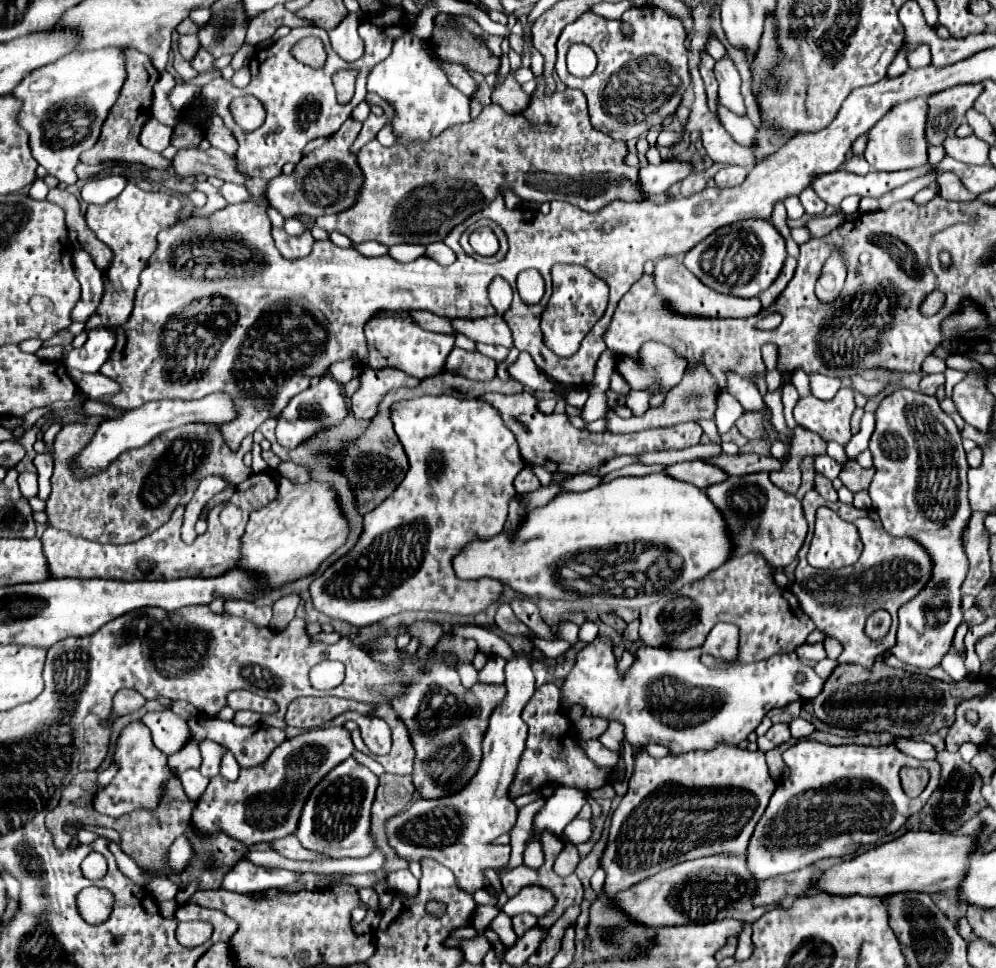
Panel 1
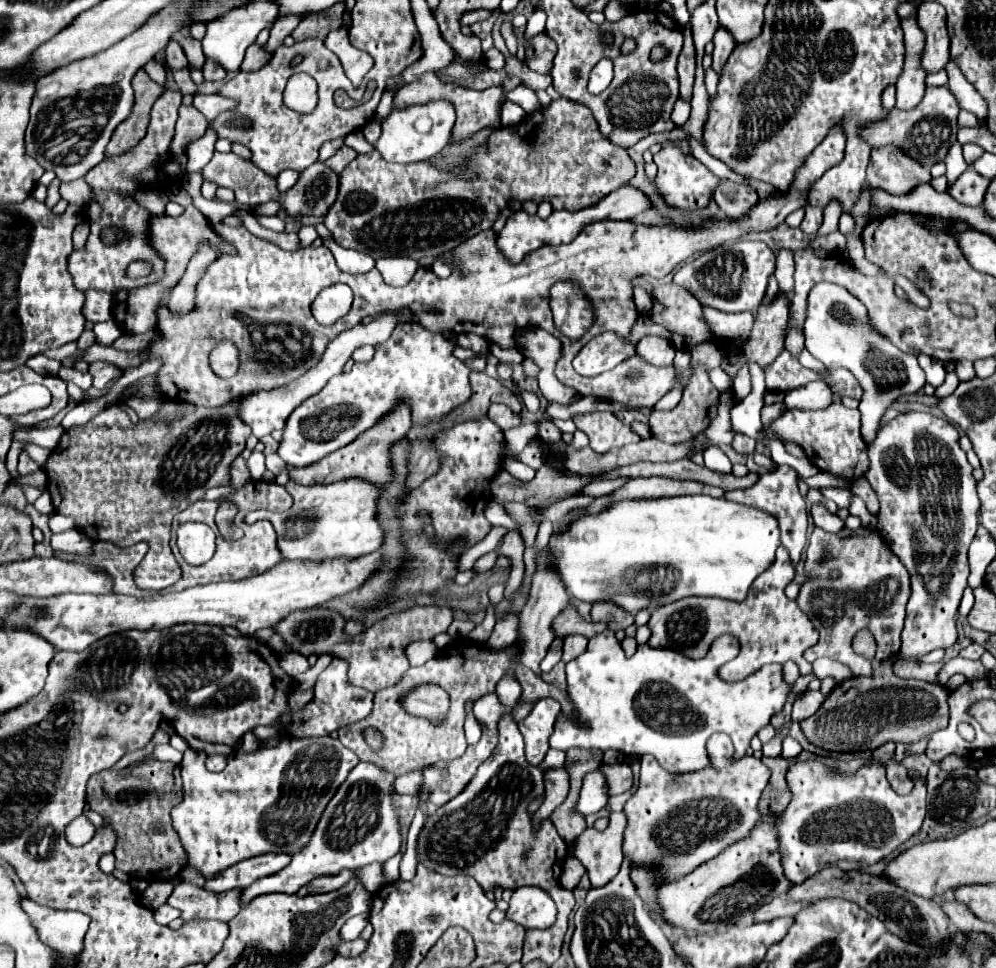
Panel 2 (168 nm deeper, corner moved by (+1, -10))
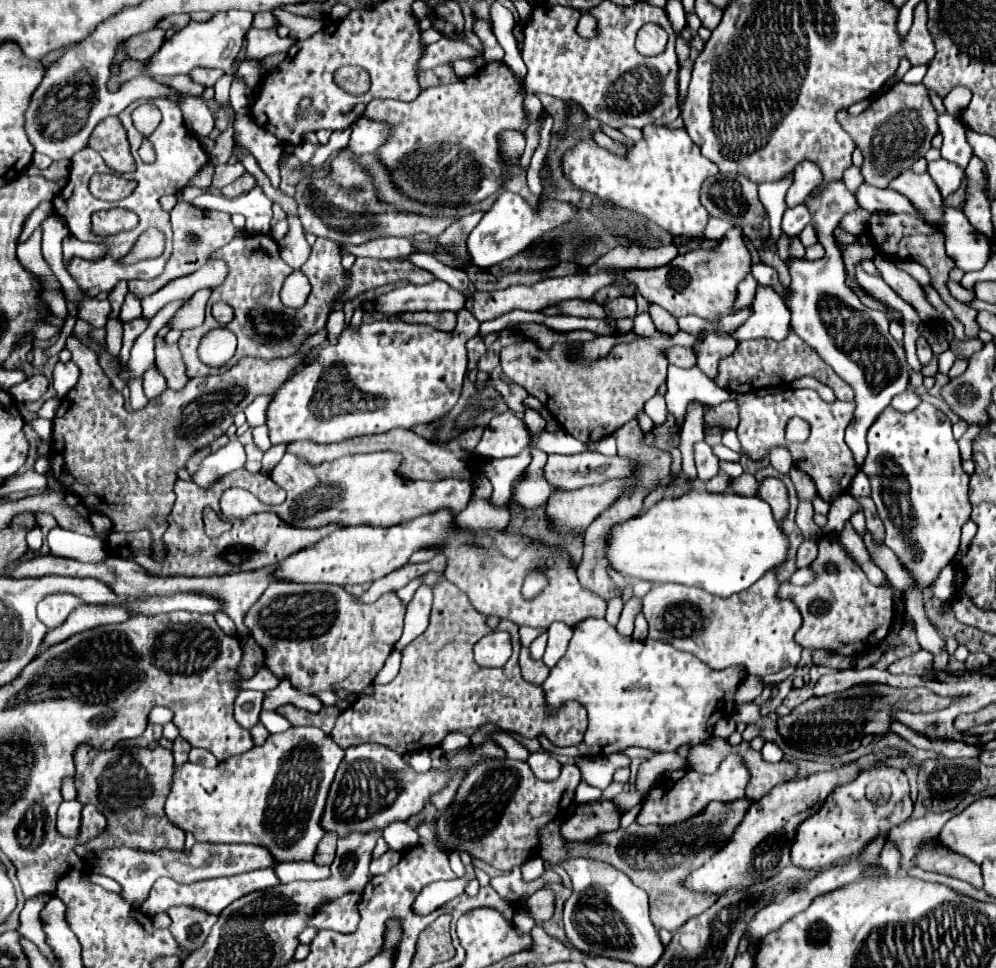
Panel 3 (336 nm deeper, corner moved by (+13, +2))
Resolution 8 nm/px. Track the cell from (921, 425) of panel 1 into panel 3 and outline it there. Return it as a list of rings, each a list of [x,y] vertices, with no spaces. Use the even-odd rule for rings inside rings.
[[[921,402],[907,414],[887,406],[887,410],[883,410],[869,428],[867,444],[869,452],[863,462],[863,472],[871,480],[871,498],[877,504],[879,518],[885,526],[885,544],[897,554],[899,562],[925,592],[959,550],[961,526],[969,520],[971,514],[969,474],[961,466],[959,446],[951,434],[951,422],[929,402]]]

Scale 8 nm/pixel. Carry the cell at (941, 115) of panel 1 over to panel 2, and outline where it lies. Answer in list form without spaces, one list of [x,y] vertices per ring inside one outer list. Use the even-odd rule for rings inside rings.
[[[927,88],[923,100],[909,112],[893,108],[887,118],[879,122],[869,122],[859,136],[871,146],[871,148],[883,148],[887,144],[897,146],[903,154],[917,160],[923,166],[933,166],[937,162],[943,162],[947,150],[951,144],[955,144],[957,134],[957,114],[959,104],[949,88]]]

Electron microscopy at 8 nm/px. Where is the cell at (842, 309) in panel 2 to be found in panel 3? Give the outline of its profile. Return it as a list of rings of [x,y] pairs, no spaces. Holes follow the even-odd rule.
[[[835,182],[825,192],[819,192],[819,196],[811,202],[805,202],[805,206],[809,208],[813,222],[817,224],[817,236],[819,242],[823,242],[825,246],[825,256],[815,262],[793,262],[789,266],[789,286],[783,286],[778,280],[776,270],[762,263],[753,265],[751,273],[758,284],[771,286],[779,292],[779,296],[787,302],[787,308],[791,310],[793,332],[803,342],[807,342],[855,390],[855,416],[845,430],[845,442],[861,468],[867,456],[867,430],[881,414],[881,410],[889,406],[891,398],[907,390],[909,366],[903,346],[895,342],[895,338],[891,338],[889,334],[889,322],[885,314],[867,308],[845,282],[845,264],[839,248],[835,246],[833,230],[845,214],[859,208],[859,204],[855,204],[855,196],[845,188],[843,182]]]

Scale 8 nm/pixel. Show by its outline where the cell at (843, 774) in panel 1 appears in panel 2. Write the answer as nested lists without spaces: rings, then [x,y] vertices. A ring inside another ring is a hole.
[[[817,760],[809,762],[793,762],[787,774],[789,788],[793,790],[793,802],[781,812],[777,822],[777,834],[781,842],[783,868],[787,870],[787,878],[793,884],[803,884],[815,872],[831,866],[839,866],[841,870],[859,870],[863,866],[871,866],[885,856],[889,856],[897,846],[909,840],[919,832],[925,818],[925,782],[913,774],[915,788],[907,796],[899,796],[885,778],[885,768],[879,764],[867,764],[855,770],[853,774],[835,774],[827,770]]]

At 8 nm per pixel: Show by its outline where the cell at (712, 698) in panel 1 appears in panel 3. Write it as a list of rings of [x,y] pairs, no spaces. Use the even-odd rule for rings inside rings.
[[[587,618],[583,622],[579,622],[575,626],[575,634],[569,642],[569,648],[567,648],[567,654],[555,664],[555,668],[549,672],[549,678],[543,682],[543,688],[545,688],[545,694],[547,694],[547,702],[551,706],[559,706],[563,704],[565,700],[577,700],[581,702],[585,708],[587,708],[587,714],[589,714],[589,728],[585,732],[585,738],[575,744],[575,746],[569,746],[569,748],[559,748],[555,746],[553,742],[549,742],[545,736],[537,738],[539,744],[543,746],[543,750],[547,752],[553,752],[553,754],[559,754],[559,756],[569,756],[569,758],[575,758],[575,756],[603,756],[603,754],[613,754],[613,752],[619,752],[623,748],[629,748],[629,746],[639,746],[639,748],[649,748],[653,752],[677,752],[681,746],[697,746],[697,744],[705,744],[707,740],[713,738],[713,728],[717,724],[717,720],[725,718],[725,716],[731,716],[735,712],[735,694],[737,694],[737,688],[743,684],[747,676],[747,670],[745,666],[729,666],[725,670],[711,670],[707,664],[703,664],[699,658],[695,658],[693,654],[689,652],[679,652],[675,650],[671,644],[665,644],[665,642],[659,642],[659,640],[635,640],[633,636],[621,636],[607,620],[597,620],[597,618]]]

